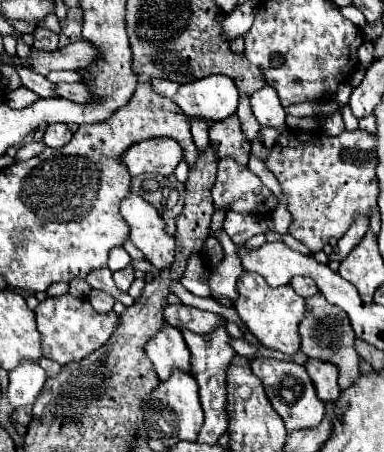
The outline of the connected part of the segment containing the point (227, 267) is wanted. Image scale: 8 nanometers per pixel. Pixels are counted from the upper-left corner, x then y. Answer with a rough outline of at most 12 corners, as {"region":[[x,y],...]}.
{"region":[[222,231],[216,239],[224,259],[208,283],[212,297],[236,299],[236,279],[242,263],[236,245]]}

